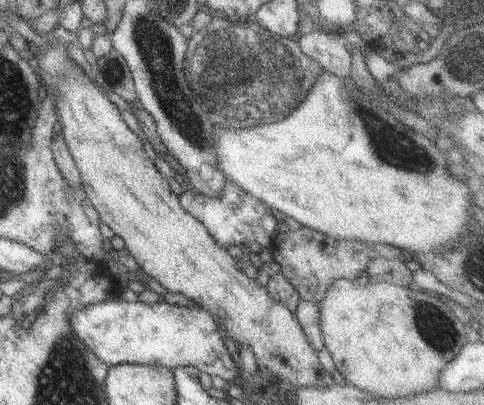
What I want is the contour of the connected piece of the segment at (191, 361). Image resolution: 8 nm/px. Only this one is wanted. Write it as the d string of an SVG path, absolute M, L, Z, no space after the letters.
M106 299L68 314L74 336L90 350L100 362L106 364L140 364L166 368L191 366L199 373L207 372L229 383L240 377L230 343L218 329L214 317L204 308L191 308L164 302L144 303Z

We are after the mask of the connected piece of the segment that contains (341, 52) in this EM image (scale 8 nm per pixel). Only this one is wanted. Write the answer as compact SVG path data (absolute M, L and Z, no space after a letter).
M313 31L300 34L297 38L300 50L316 60L324 71L335 74L341 79L349 76L352 53L348 52L346 42L330 33Z

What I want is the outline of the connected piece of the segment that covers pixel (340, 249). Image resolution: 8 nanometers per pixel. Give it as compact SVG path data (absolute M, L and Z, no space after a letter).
M310 227L280 232L271 248L274 260L280 264L284 278L296 288L301 300L313 303L320 302L326 290L336 280L356 281L368 268L368 264L376 258L400 259L405 262L410 258L402 250L387 244L335 239Z

